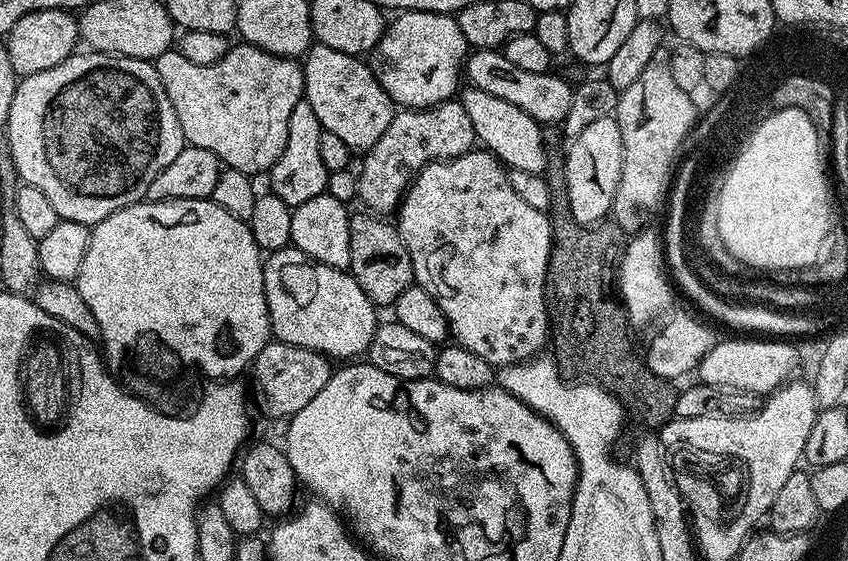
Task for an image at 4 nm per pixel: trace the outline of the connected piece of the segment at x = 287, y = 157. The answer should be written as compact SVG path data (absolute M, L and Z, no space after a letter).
M300 100L298 106L290 114L290 130L286 130L286 150L274 162L274 166L267 173L266 179L270 183L270 191L282 202L286 202L291 208L298 207L302 202L310 202L310 198L318 198L328 191L328 171L322 162L320 140L324 129L318 122L318 114L308 100Z

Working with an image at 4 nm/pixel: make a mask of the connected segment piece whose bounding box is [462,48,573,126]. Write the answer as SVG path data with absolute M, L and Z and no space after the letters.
M478 48L475 49L467 57L466 63L462 69L463 75L466 77L467 83L478 90L486 90L486 94L494 94L494 98L503 98L504 101L518 106L518 110L526 110L526 114L530 114L530 118L534 118L542 126L560 126L563 125L566 118L566 110L570 110L570 100L572 98L573 85L567 84L560 76L555 76L555 71L549 70L542 74L533 74L522 70L519 66L514 66L504 56L503 51L494 48Z

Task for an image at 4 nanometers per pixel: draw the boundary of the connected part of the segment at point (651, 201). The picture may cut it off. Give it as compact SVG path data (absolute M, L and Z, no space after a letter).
M661 50L650 58L646 70L620 92L615 117L622 130L622 178L614 194L610 213L624 234L635 234L660 207L665 207L673 185L674 169L681 159L680 147L688 140L698 121L693 93L681 90L670 78L668 52Z

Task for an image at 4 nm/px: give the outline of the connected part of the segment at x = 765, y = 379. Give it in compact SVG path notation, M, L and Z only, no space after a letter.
M780 338L772 340L721 339L702 358L698 369L699 383L719 388L737 388L757 394L771 394L793 375L796 368L795 343Z

